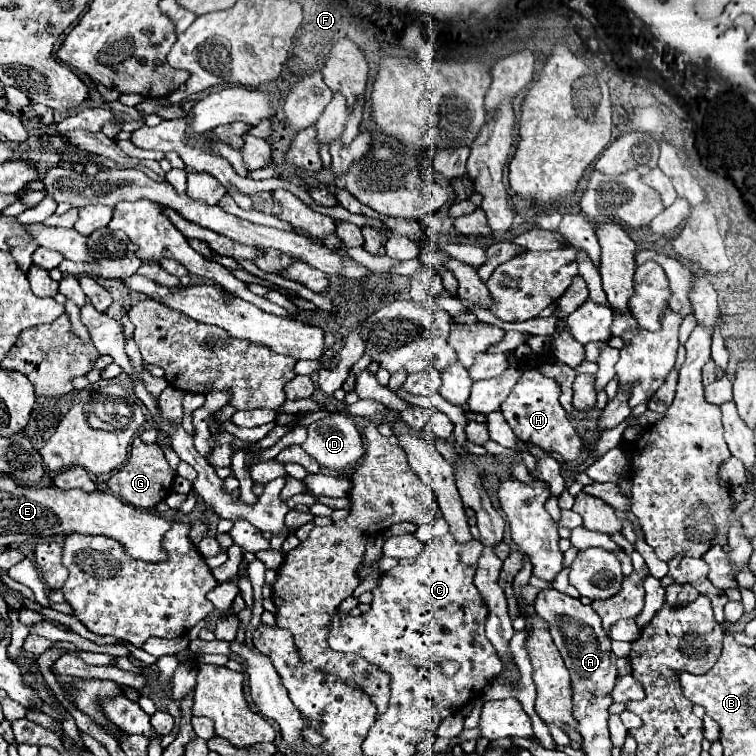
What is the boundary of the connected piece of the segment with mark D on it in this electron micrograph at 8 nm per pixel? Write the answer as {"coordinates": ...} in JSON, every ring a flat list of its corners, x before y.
{"coordinates":[[335,413,335,415,323,417,323,419,307,425,307,433,309,435,307,435,307,439,305,439,305,443,301,447,325,469,333,469,337,473,349,471,359,463,359,459,365,453,361,435,359,435,359,431,355,427,355,421,347,413]]}

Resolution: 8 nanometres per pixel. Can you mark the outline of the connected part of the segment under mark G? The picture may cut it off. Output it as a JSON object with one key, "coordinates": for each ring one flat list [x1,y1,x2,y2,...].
{"coordinates":[[135,437,131,443,129,459,121,469,113,473,113,477,107,481,107,487,125,503,137,509,153,509,159,501,167,499,173,487,173,479,175,479,175,471,169,467,161,447,157,443,143,443,139,437]]}

